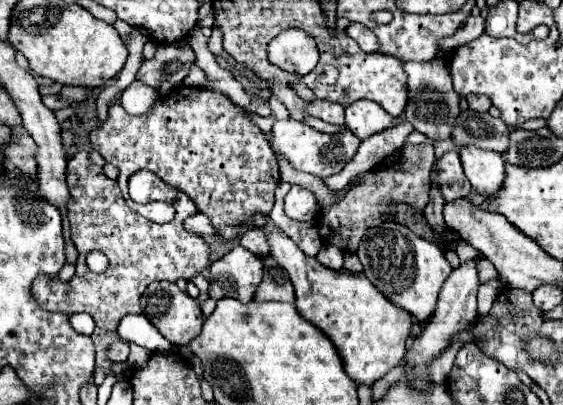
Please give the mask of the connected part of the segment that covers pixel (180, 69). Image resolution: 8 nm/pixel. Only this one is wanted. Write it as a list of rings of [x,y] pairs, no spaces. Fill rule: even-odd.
[[[158,45],[156,57],[150,61],[142,61],[142,67],[140,67],[136,79],[148,83],[154,89],[162,81],[176,85],[186,79],[194,61],[196,61],[196,53],[188,47]]]

